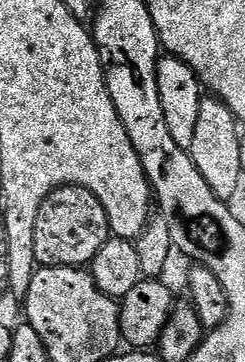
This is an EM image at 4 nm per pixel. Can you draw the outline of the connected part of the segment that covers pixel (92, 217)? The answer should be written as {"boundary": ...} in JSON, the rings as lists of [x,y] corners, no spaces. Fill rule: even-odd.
{"boundary":[[[60,186],[45,200],[45,204],[41,204],[41,212],[37,212],[37,228],[33,232],[33,252],[35,253],[35,261],[39,266],[77,266],[80,268],[86,267],[97,256],[97,252],[101,252],[101,248],[107,239],[112,237],[112,232],[109,226],[105,208],[101,206],[101,200],[93,194],[93,192],[85,186]]]}

